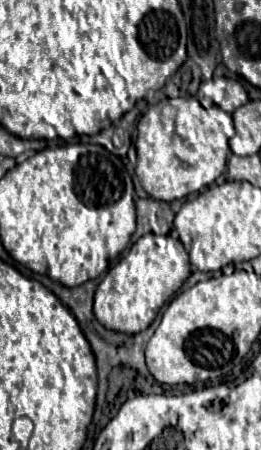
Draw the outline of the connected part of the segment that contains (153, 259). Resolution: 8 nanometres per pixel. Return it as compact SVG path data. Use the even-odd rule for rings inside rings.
M167 234L141 236L129 252L109 268L105 278L95 290L95 318L109 330L123 334L143 332L159 314L161 306L173 298L173 294L189 278L189 254L181 240Z

